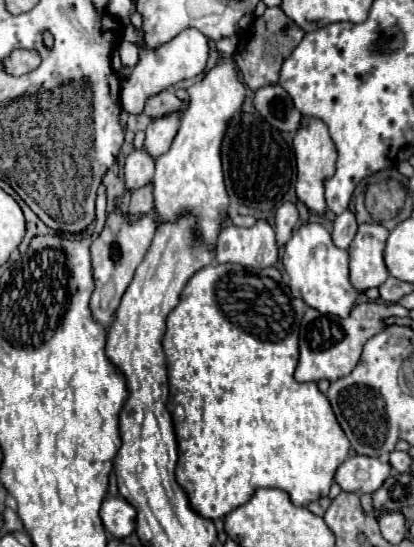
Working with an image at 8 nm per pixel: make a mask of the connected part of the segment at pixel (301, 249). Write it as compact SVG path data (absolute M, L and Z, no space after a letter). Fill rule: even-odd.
M306 223L292 235L292 239L284 245L282 263L290 277L288 287L294 297L302 299L308 307L318 309L320 313L338 317L346 317L350 313L358 293L348 281L348 253L340 251L332 243L330 233L320 223Z

